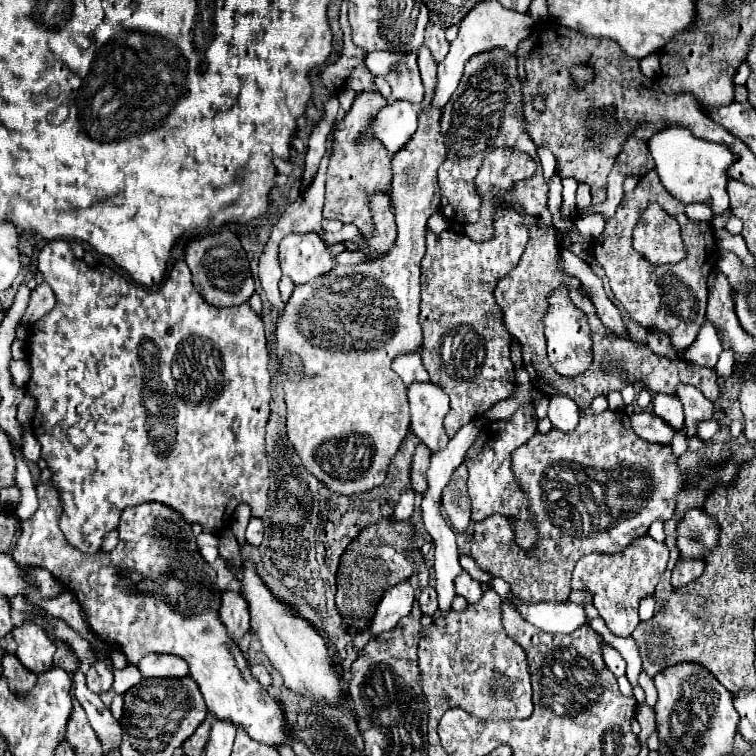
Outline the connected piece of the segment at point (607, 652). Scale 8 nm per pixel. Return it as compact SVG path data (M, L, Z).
M604 643L604 659L606 659L606 667L610 667L610 671L614 675L626 675L626 661L622 659L622 655L610 647L608 643Z

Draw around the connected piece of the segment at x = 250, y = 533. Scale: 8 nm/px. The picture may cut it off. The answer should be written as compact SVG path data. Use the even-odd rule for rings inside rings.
M250 519L248 529L246 529L246 543L258 547L262 543L262 533L264 533L264 525L260 519Z

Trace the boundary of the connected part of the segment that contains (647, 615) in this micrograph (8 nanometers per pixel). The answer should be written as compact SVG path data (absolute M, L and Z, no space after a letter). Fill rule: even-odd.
M654 593L648 597L645 597L640 601L638 614L640 620L650 619L655 612L655 597Z

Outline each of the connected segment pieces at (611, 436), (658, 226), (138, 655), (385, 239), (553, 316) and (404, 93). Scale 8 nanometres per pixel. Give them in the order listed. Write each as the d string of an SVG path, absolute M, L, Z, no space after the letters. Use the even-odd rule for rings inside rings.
M584 409L580 411L580 423L574 431L562 433L552 429L546 435L536 433L528 443L514 451L512 471L528 495L530 511L536 517L536 527L540 533L534 555L528 555L516 547L514 533L506 517L492 515L474 525L470 541L472 557L482 569L510 583L514 593L520 599L526 599L526 603L566 601L570 595L570 575L580 557L590 553L620 553L630 545L632 539L646 535L652 521L668 521L674 515L678 487L688 481L688 475L678 469L678 461L672 455L670 445L652 445L638 439L630 427L630 417L628 427L624 427L622 419L624 417L620 413L610 409L604 413Z
M650 203L638 219L632 233L634 249L652 265L674 263L674 257L684 257L684 245L680 237L678 221L660 205Z
M50 481L36 485L40 507L28 519L22 521L20 537L12 551L12 557L18 565L32 565L48 569L68 591L74 593L80 607L84 609L86 621L94 635L100 641L110 643L112 647L120 649L130 665L136 665L148 653L170 653L182 657L188 667L192 679L198 683L200 693L206 701L208 711L220 719L230 721L236 729L244 729L254 741L266 745L282 745L288 743L288 723L284 717L282 703L270 697L270 693L250 675L250 665L240 653L238 645L226 635L218 619L218 603L220 591L216 587L216 571L200 557L196 547L196 537L192 529L178 519L176 511L168 507L160 507L160 503L144 503L136 507L126 507L117 527L119 541L114 551L104 553L98 551L96 555L86 555L70 543L66 543L62 531L58 531L58 491L54 491Z
M376 193L370 197L372 197L370 211L372 211L374 227L372 227L372 235L366 237L368 247L364 247L360 239L348 239L348 241L344 241L344 249L346 251L362 251L370 259L378 259L392 249L392 245L396 241L396 223L394 223L394 213L390 209L388 197L384 197L382 193Z
M558 289L554 291L552 297L549 297L549 309L544 319L545 337L548 339L548 359L556 369L556 373L566 377L576 377L582 371L586 371L586 367L590 367L592 341L590 341L590 327L586 317L582 317L582 311L578 311L570 303L570 299L566 299L566 295L568 295L566 289ZM560 295L562 295L562 303L560 303Z
M374 51L374 55L366 55L366 69L376 77L384 75L392 89L392 99L408 101L420 105L424 99L424 85L418 75L416 53L414 55L382 55L382 51Z

